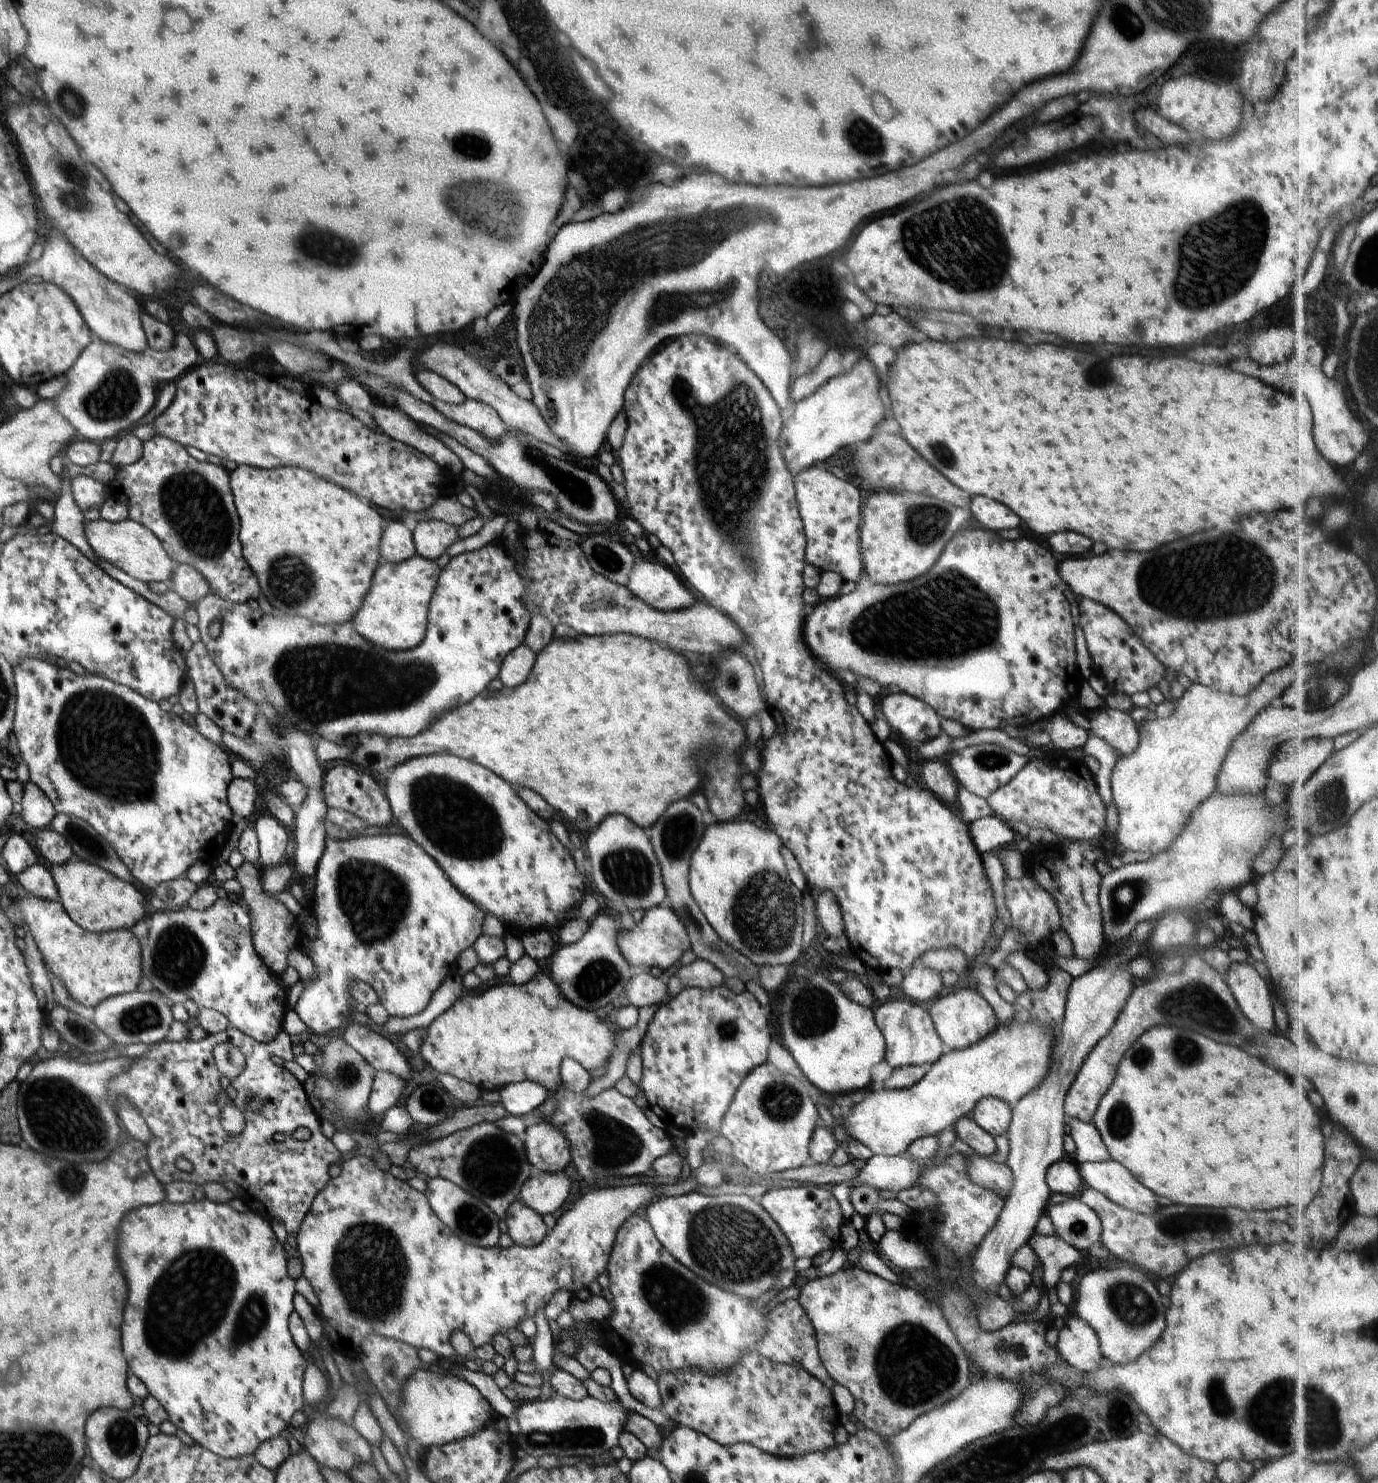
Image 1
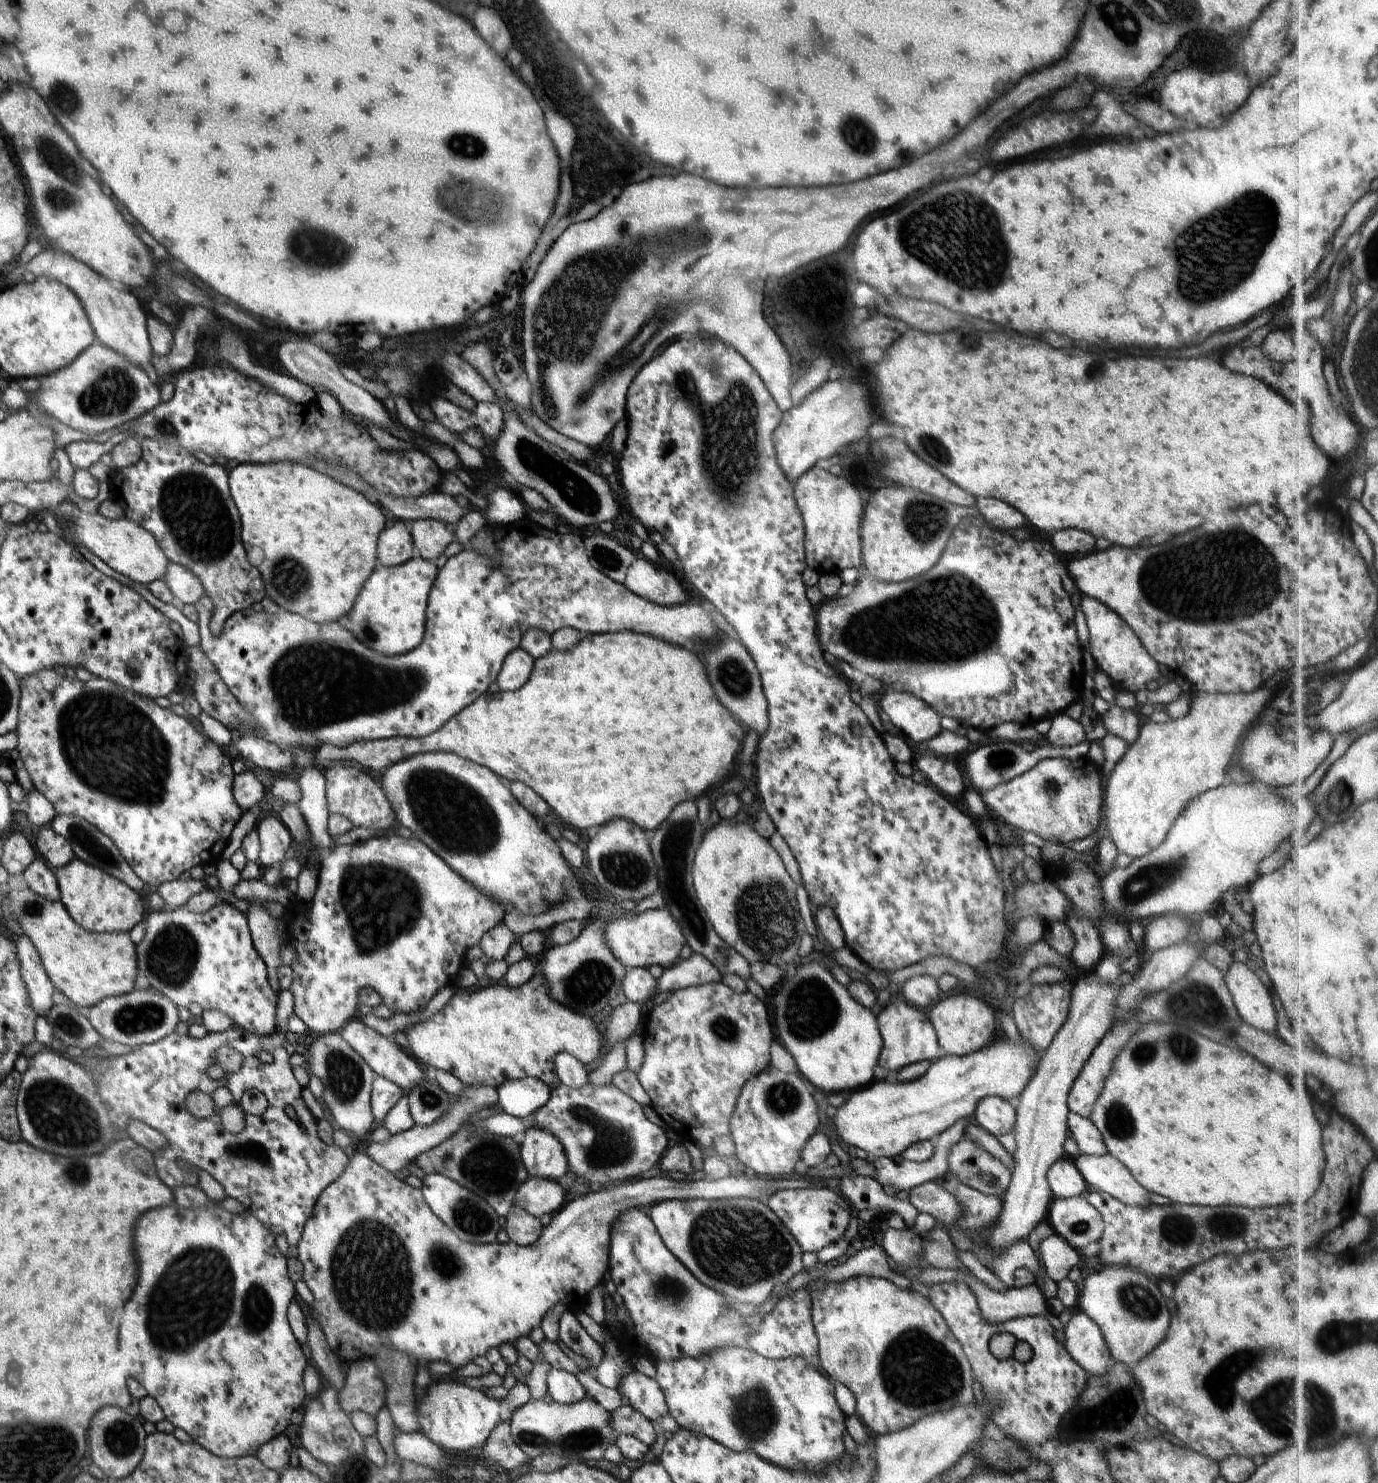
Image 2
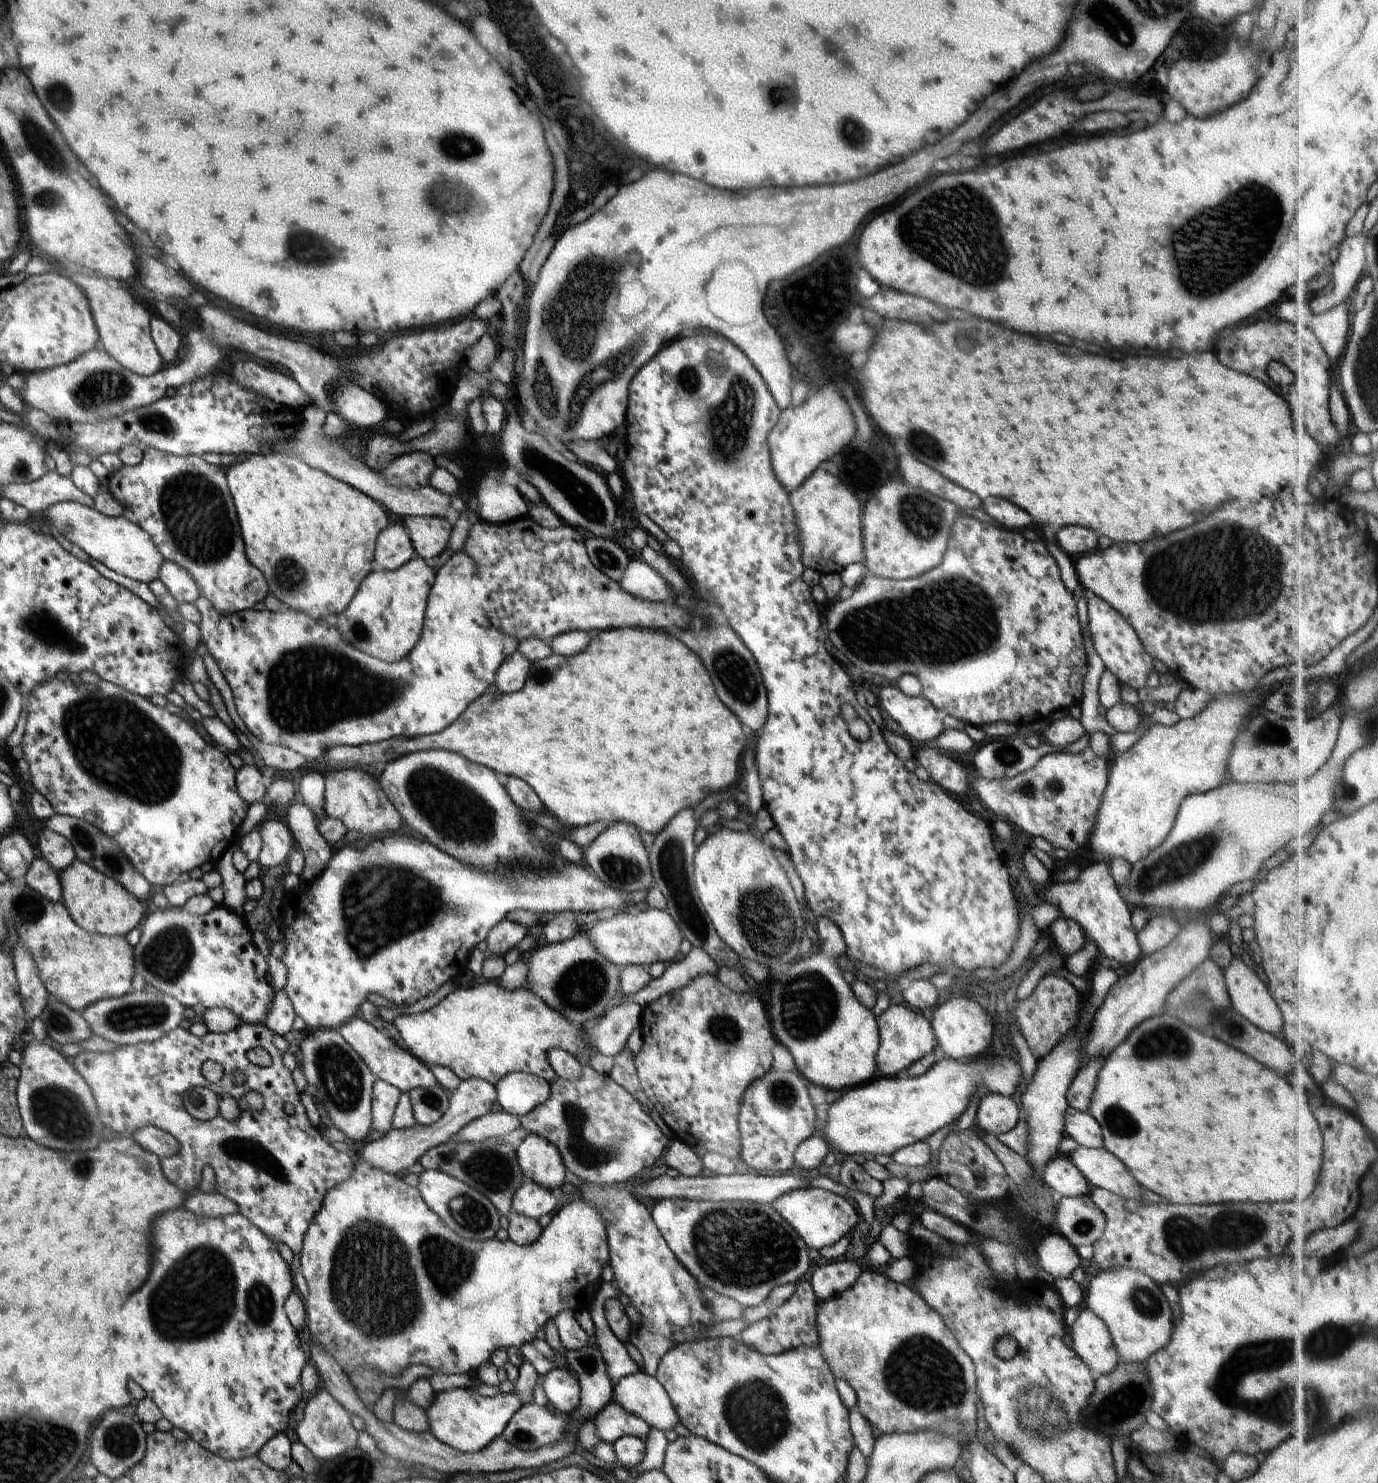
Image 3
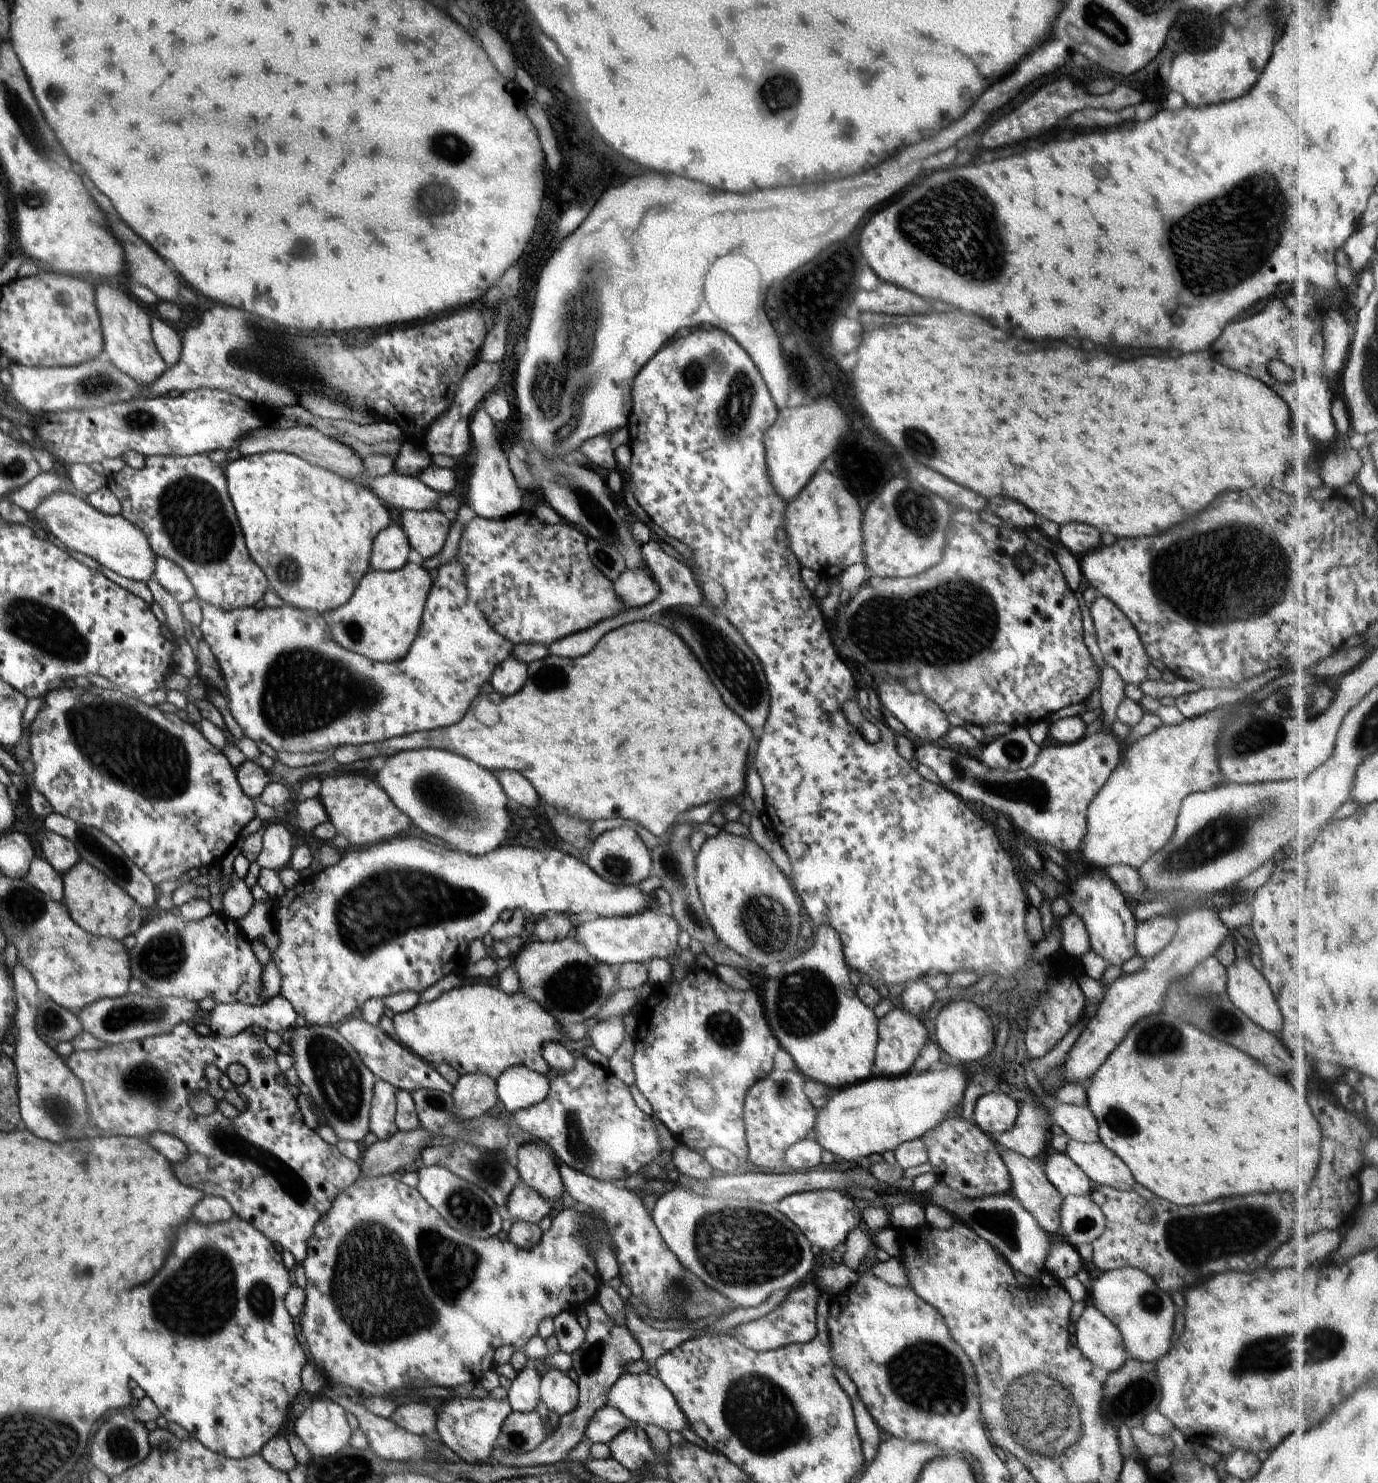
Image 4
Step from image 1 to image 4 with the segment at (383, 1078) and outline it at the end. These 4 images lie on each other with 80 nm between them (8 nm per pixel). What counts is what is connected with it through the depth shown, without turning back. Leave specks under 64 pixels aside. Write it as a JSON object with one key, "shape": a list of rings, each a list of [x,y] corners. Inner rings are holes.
{"shape":[[[378,1080],[374,1086],[374,1097],[369,1113],[369,1128],[378,1137],[386,1140],[398,1132],[395,1122],[396,1088]]]}

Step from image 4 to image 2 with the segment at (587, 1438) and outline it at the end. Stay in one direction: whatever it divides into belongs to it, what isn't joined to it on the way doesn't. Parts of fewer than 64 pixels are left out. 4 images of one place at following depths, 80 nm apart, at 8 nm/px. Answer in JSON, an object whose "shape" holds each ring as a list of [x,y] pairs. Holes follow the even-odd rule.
{"shape":[[[624,1404],[611,1413],[613,1433],[618,1435],[632,1435],[649,1447],[656,1440],[656,1425],[652,1424],[641,1412],[628,1404]]]}

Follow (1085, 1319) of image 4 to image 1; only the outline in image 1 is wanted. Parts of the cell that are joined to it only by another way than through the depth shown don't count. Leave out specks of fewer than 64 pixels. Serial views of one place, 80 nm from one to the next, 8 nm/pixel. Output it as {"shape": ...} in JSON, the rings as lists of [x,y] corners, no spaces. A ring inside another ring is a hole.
{"shape":[[[1070,1316],[1058,1331],[1057,1353],[1079,1371],[1093,1371],[1102,1364],[1099,1340],[1092,1327],[1078,1316]]]}

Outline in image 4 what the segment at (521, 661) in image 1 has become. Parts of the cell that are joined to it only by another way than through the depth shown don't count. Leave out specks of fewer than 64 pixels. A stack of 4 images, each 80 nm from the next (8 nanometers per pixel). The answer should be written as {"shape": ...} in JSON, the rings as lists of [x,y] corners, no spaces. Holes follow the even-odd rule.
{"shape":[[[509,657],[496,666],[489,682],[500,697],[514,695],[527,682],[527,665]]]}

